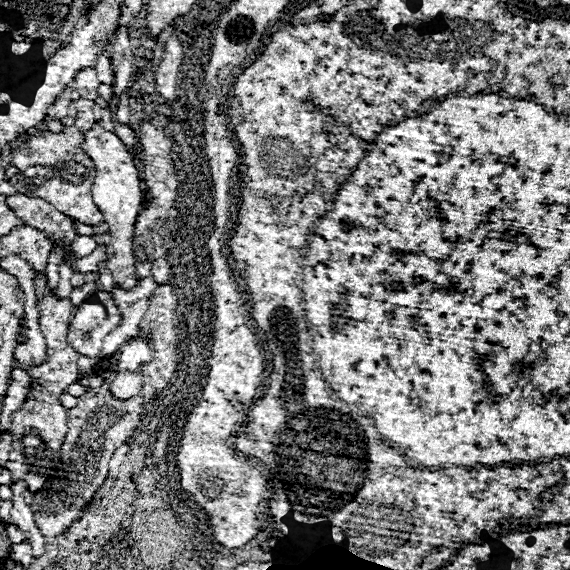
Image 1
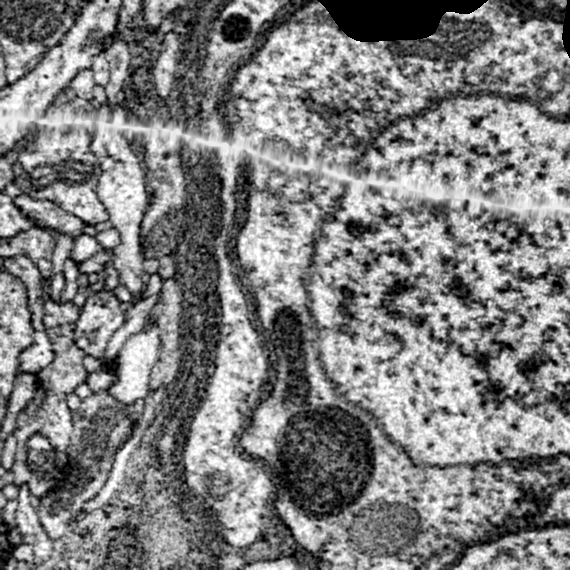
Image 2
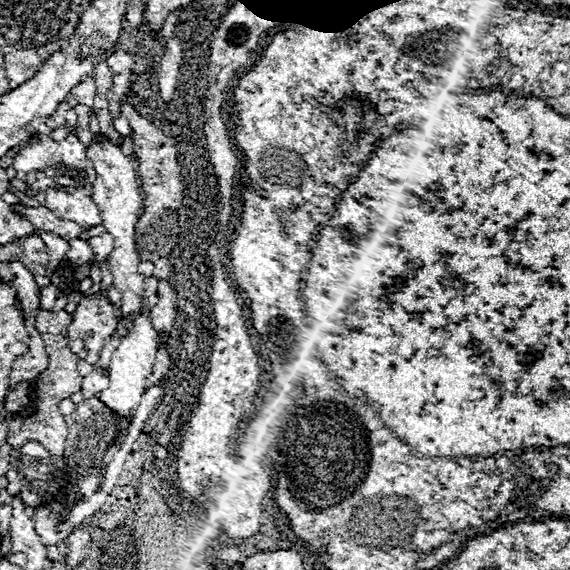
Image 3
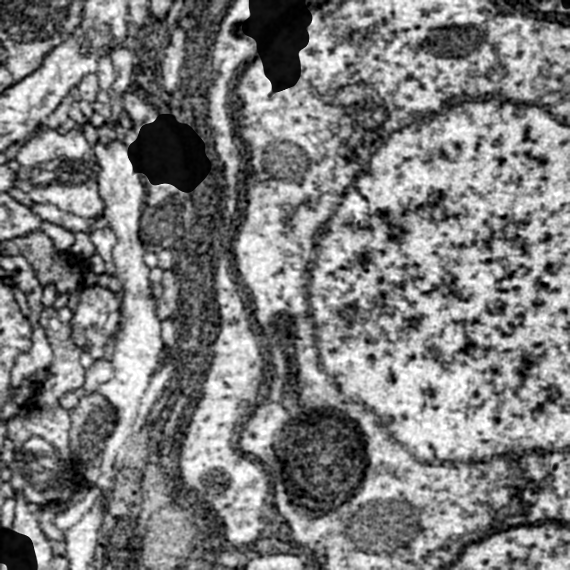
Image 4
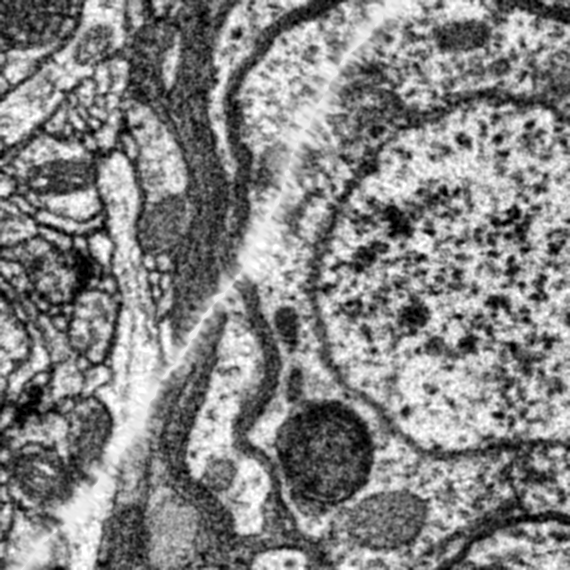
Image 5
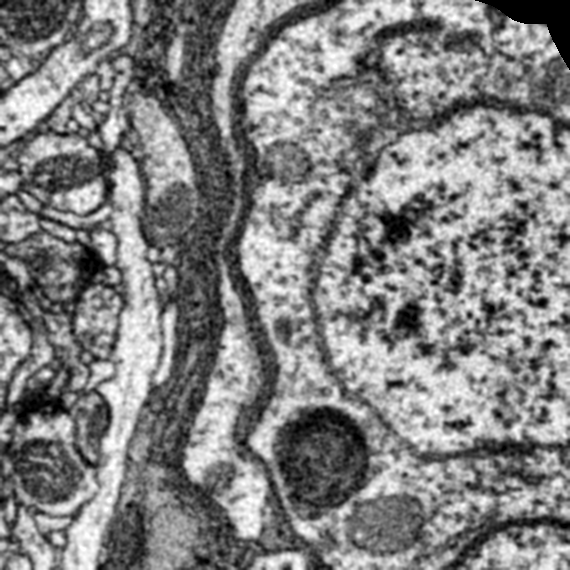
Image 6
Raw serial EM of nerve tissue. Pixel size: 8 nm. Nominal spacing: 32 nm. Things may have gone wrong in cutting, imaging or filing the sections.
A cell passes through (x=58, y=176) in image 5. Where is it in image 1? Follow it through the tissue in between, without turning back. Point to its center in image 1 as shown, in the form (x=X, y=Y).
(x=52, y=166)

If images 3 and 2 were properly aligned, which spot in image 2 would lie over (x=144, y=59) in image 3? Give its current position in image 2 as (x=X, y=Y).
(x=143, y=52)

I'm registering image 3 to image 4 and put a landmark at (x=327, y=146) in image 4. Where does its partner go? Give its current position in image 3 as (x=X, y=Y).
(x=324, y=152)

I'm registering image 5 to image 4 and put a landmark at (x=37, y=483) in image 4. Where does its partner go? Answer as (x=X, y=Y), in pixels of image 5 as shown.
(x=34, y=488)

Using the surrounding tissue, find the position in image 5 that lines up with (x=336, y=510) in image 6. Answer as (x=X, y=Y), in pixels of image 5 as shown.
(x=339, y=505)

